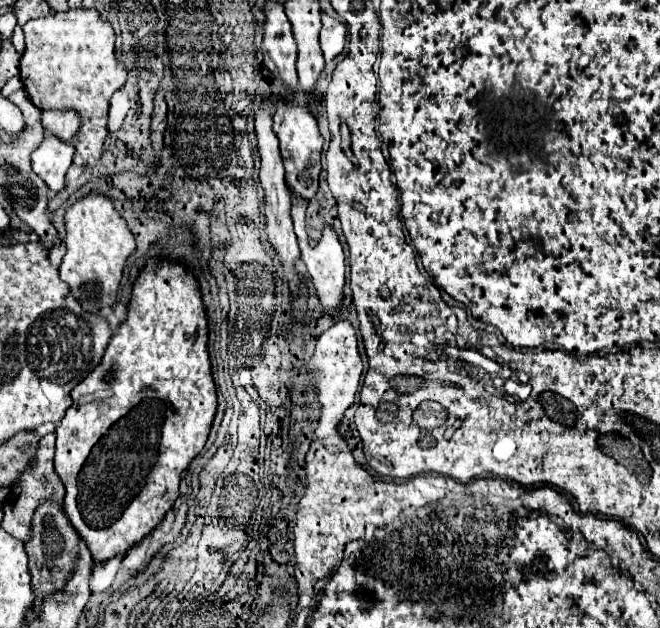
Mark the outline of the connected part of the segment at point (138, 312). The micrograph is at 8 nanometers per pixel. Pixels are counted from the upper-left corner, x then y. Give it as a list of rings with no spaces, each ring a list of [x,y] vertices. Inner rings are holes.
[[[148,260],[146,268],[140,272],[138,280],[134,282],[134,290],[132,290],[132,298],[128,304],[128,314],[126,314],[124,324],[112,336],[112,340],[104,352],[102,364],[98,364],[98,368],[94,368],[94,372],[90,372],[90,376],[86,376],[86,380],[82,380],[72,390],[74,404],[66,410],[66,416],[62,418],[60,426],[56,428],[56,460],[54,460],[54,466],[56,466],[56,472],[58,472],[58,476],[66,488],[64,510],[68,514],[72,526],[86,540],[86,544],[94,556],[94,562],[110,560],[118,552],[124,554],[130,546],[134,546],[144,536],[148,536],[150,530],[154,530],[160,524],[164,514],[174,506],[174,500],[180,496],[180,490],[178,490],[180,474],[186,470],[188,462],[196,454],[200,454],[200,450],[208,438],[210,424],[214,420],[214,412],[218,406],[216,404],[214,380],[210,374],[210,358],[208,358],[206,342],[208,342],[208,320],[206,320],[206,310],[202,306],[200,288],[198,288],[196,278],[182,264],[168,262],[168,260]]]

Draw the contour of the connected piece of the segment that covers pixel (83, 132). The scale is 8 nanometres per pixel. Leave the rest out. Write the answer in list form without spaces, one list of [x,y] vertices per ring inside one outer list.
[[[78,8],[70,12],[56,12],[24,24],[26,50],[20,58],[20,80],[32,100],[32,104],[40,110],[66,110],[74,108],[82,116],[82,126],[78,134],[72,138],[76,148],[74,166],[86,166],[90,158],[100,158],[102,144],[108,136],[106,120],[108,120],[108,104],[112,94],[124,86],[126,70],[118,66],[114,58],[114,30],[108,20],[102,20],[96,8]]]

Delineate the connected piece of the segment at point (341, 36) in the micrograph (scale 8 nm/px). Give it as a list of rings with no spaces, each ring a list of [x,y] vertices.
[[[322,12],[322,30],[320,30],[320,48],[324,52],[326,62],[330,62],[334,56],[338,56],[344,50],[346,42],[346,26],[326,12]]]

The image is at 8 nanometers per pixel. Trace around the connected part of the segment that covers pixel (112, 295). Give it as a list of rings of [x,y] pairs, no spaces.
[[[90,194],[86,198],[78,200],[74,206],[70,206],[66,210],[66,240],[64,240],[64,244],[66,244],[66,254],[60,264],[60,278],[68,284],[72,296],[82,304],[82,310],[90,312],[90,314],[98,314],[104,306],[114,306],[118,288],[120,288],[120,280],[122,280],[122,272],[126,268],[126,260],[136,252],[134,234],[128,230],[124,218],[118,216],[118,212],[114,210],[114,204],[104,196]]]

